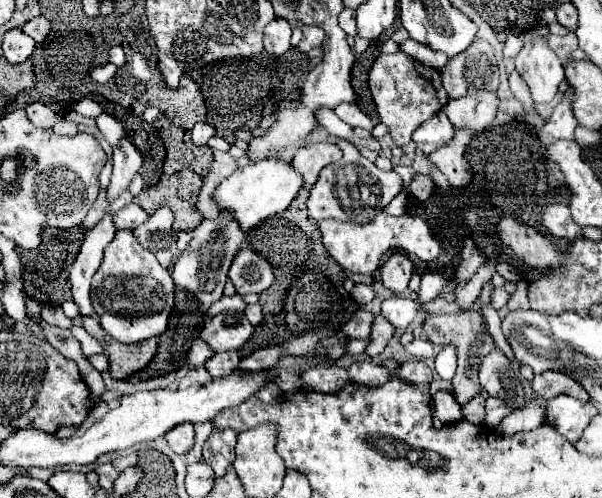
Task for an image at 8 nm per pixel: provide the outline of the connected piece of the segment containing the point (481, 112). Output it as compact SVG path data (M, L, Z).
M485 91L461 99L449 99L443 111L457 131L467 129L473 135L477 135L493 123L497 105L499 105L499 97L491 91Z

